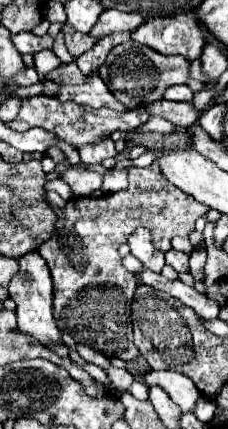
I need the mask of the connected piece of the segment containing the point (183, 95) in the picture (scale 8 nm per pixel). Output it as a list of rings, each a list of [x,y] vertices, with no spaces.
[[[171,86],[171,90],[167,90],[167,94],[163,94],[165,100],[181,100],[181,102],[191,102],[193,92],[189,90],[189,86]]]

